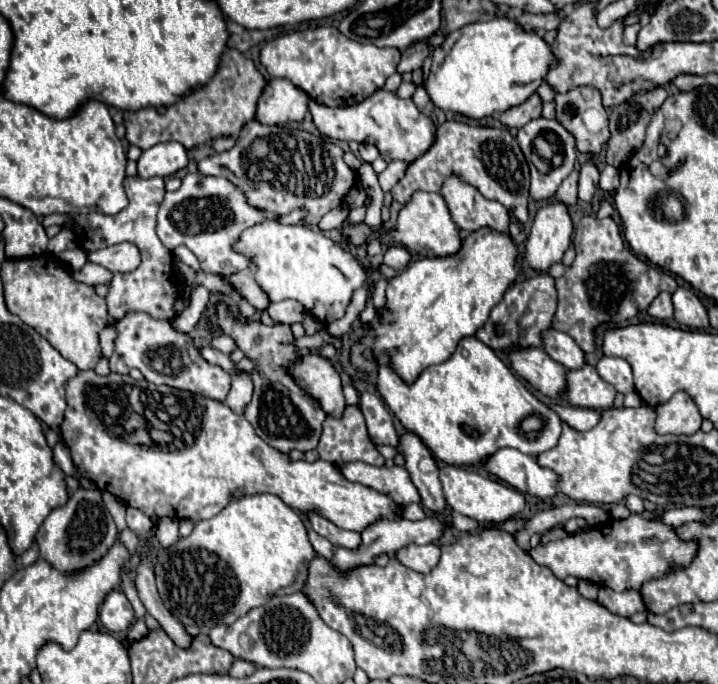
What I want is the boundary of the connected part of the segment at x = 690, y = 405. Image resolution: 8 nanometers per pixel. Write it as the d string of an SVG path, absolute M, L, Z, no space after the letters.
M676 392L668 402L656 408L656 432L660 434L694 434L700 430L702 416L686 392Z

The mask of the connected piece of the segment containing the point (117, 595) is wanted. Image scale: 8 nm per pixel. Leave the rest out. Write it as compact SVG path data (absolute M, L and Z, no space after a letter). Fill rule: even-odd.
M112 590L104 598L102 608L100 608L100 620L102 620L104 628L108 628L112 632L126 632L132 626L136 616L134 616L132 604L124 596L124 592Z

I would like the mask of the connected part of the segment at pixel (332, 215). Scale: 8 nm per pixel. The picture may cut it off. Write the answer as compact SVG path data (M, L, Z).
M342 202L338 208L334 208L332 212L328 212L328 214L320 220L318 228L320 228L320 230L334 230L334 228L340 228L346 218L348 218L348 204Z

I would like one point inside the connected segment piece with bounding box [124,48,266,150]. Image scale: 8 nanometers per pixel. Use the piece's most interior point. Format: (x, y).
(219, 111)

